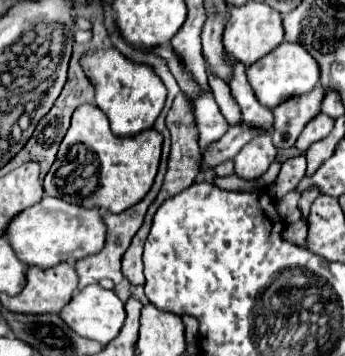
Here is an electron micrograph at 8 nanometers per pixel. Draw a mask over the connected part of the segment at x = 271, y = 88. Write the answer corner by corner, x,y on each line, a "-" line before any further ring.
282,42
270,54
248,66
246,76
256,98
262,100
262,104
268,108
276,108
278,104
282,104
282,100
288,100
290,96
310,92
320,80
316,60
300,44
290,44
290,42

